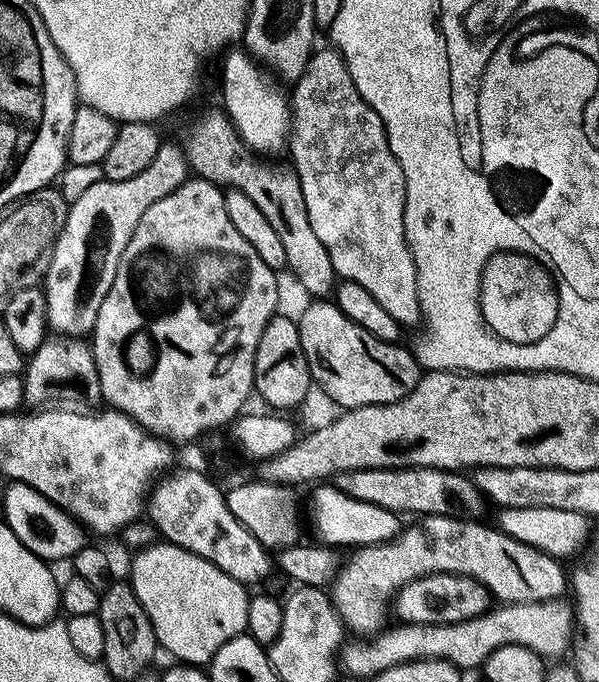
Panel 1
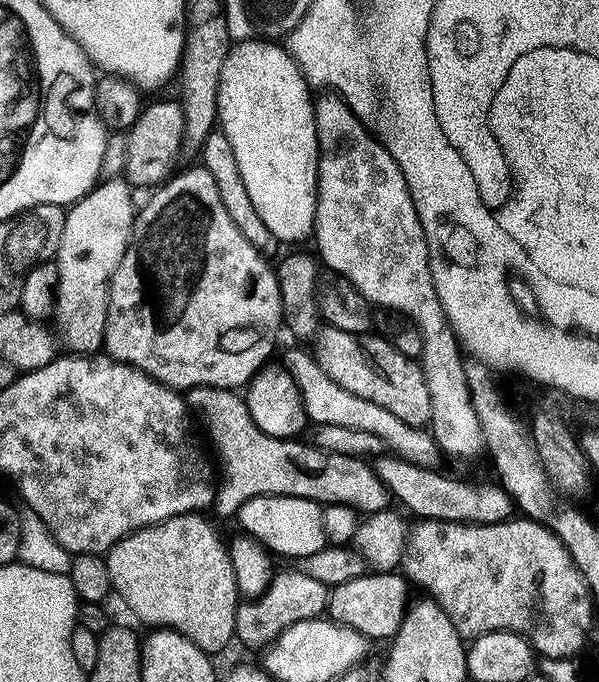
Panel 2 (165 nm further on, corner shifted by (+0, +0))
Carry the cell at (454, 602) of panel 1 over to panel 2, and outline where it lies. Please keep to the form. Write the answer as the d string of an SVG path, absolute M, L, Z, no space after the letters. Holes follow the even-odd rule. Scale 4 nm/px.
M399 571L373 572L352 578L350 582L335 585L328 593L327 615L337 624L358 630L358 634L367 636L369 641L391 641L402 626L408 612L410 584Z

